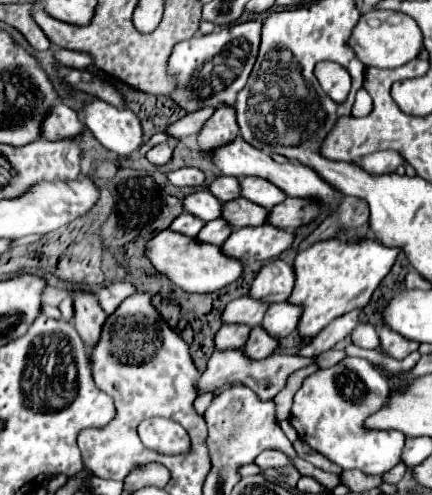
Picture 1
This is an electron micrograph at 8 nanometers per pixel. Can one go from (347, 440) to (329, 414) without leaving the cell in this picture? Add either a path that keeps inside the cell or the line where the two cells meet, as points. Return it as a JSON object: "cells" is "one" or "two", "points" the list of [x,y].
{"cells":"one","points":[[333,421]]}

